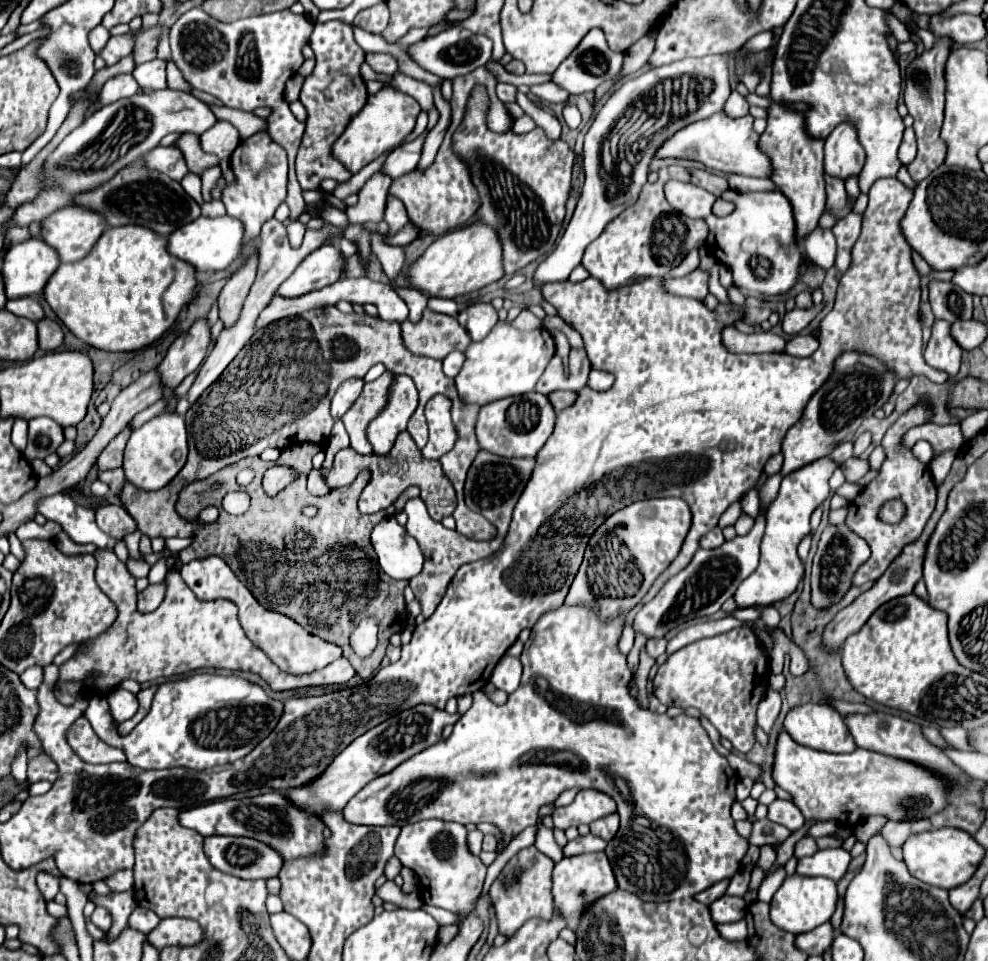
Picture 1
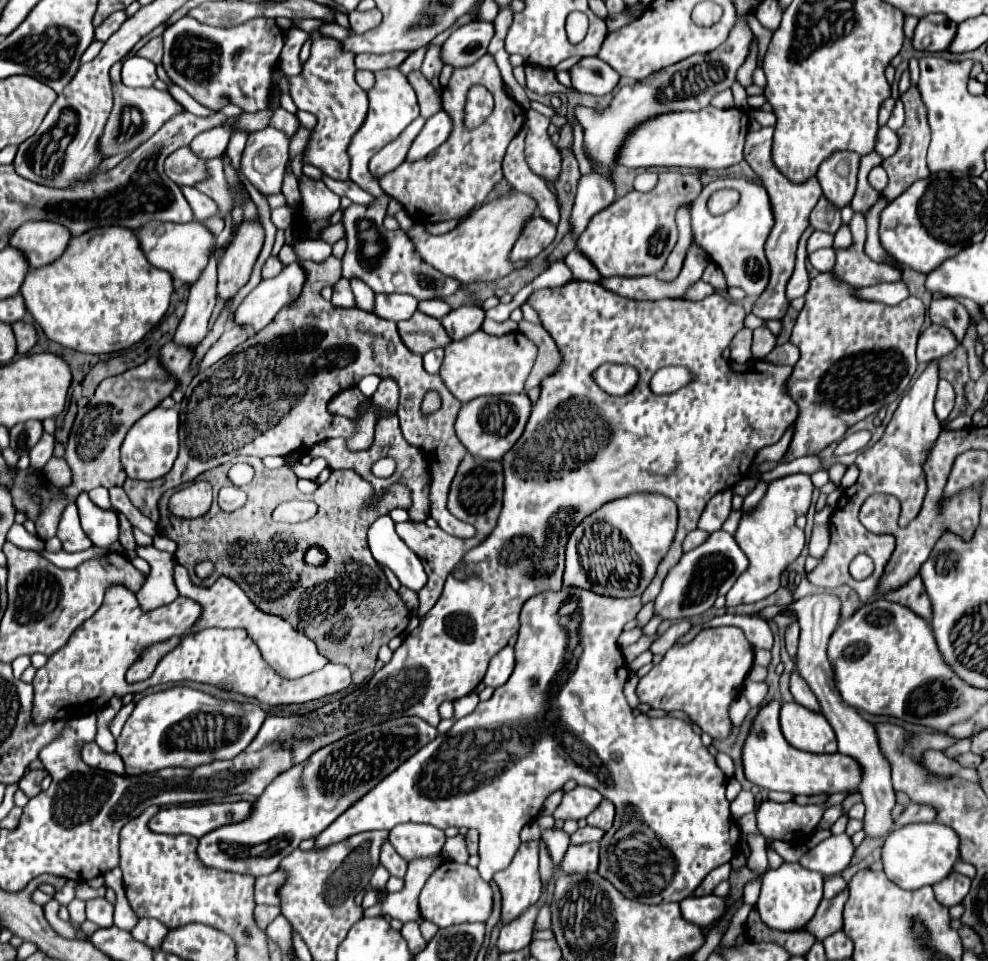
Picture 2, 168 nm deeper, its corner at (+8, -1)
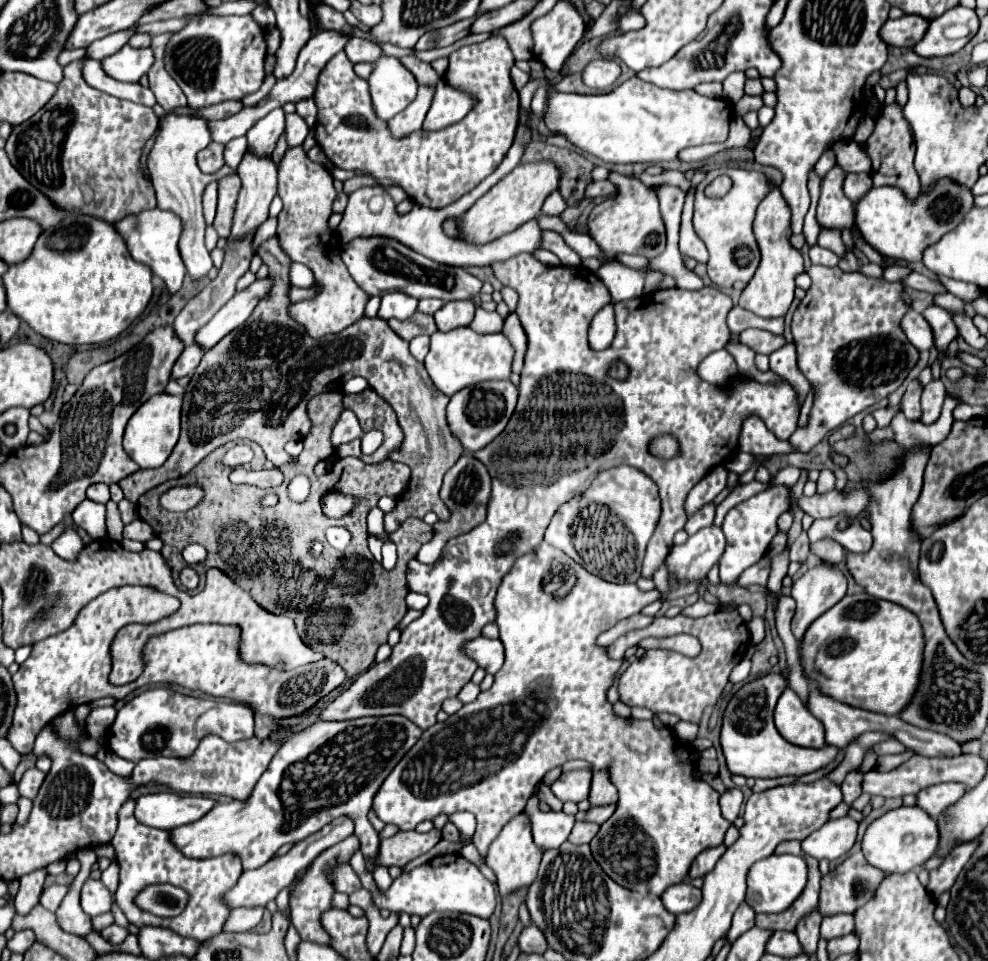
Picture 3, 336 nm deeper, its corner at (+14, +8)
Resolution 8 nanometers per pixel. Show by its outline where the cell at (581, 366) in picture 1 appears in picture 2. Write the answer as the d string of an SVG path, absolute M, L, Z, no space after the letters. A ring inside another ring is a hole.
M523 319L518 323L518 331L526 337L530 337L530 341L534 341L538 347L538 357L526 379L526 389L532 389L532 387L538 387L546 375L550 375L558 369L560 351L556 347L556 343L552 341L552 337L540 325L534 325Z

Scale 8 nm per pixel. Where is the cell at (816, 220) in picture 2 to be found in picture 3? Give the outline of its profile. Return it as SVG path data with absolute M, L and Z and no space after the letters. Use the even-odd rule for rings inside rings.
M820 226L818 244L820 244L820 246L830 248L830 250L832 250L832 252L836 252L840 258L842 258L842 254L844 254L844 242L842 242L842 238L840 238L840 230L836 230L836 228Z

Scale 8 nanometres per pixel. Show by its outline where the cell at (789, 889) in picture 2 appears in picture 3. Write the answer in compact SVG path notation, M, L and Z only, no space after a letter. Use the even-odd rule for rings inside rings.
M772 854L756 862L748 872L748 892L746 902L756 914L778 914L792 906L792 902L802 894L808 882L808 864L802 856L792 854Z

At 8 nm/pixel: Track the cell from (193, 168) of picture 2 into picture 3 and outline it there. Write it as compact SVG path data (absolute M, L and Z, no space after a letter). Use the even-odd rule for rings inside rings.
M212 142L212 144L208 144L208 148L200 150L200 154L198 154L200 170L204 174L216 174L224 166L222 152L224 152L224 146L216 144L216 142Z

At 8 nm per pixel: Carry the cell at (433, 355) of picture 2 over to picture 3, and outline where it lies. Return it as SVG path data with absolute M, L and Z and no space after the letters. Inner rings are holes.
M416 336L410 340L410 352L416 360L424 362L426 354L428 354L428 344L430 344L430 336Z

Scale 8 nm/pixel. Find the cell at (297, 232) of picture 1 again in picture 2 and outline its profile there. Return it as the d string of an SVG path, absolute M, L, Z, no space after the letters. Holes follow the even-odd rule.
M270 257L264 267L262 267L262 279L270 279L270 277L276 277L278 273L282 271L282 263L278 257Z

